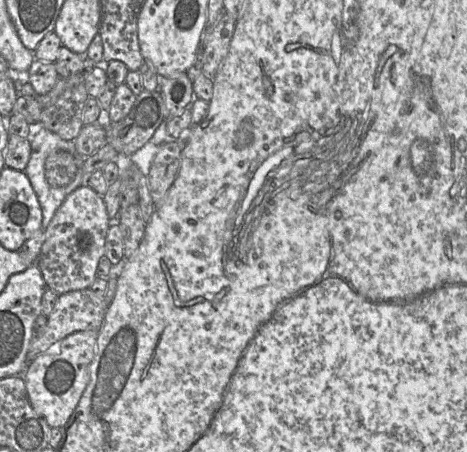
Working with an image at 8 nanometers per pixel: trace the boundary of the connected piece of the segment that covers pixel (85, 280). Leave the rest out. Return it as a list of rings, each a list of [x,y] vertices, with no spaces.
[[[82,184],[66,197],[45,229],[44,242],[36,262],[46,288],[61,295],[91,286],[97,277],[99,260],[105,255],[111,222],[103,197],[87,184]]]

